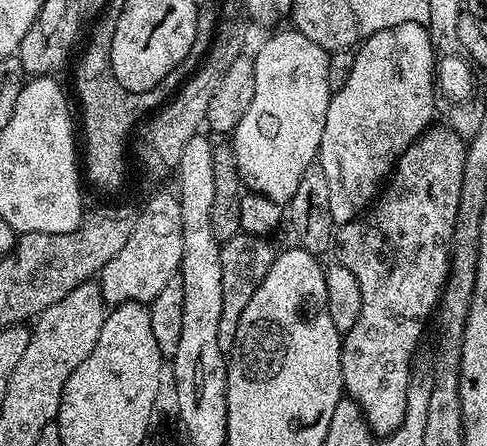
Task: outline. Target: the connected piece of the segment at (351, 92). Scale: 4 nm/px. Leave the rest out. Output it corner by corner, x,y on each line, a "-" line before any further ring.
404,22
388,30
369,33
357,45
355,65
352,66
348,82
342,90
331,95
318,151
318,160
324,175
328,177
328,194
335,225
357,220
371,207
404,150
408,150
408,146
412,146
431,127
433,120
430,119
436,116
435,65
436,53
430,41
430,29
425,24

